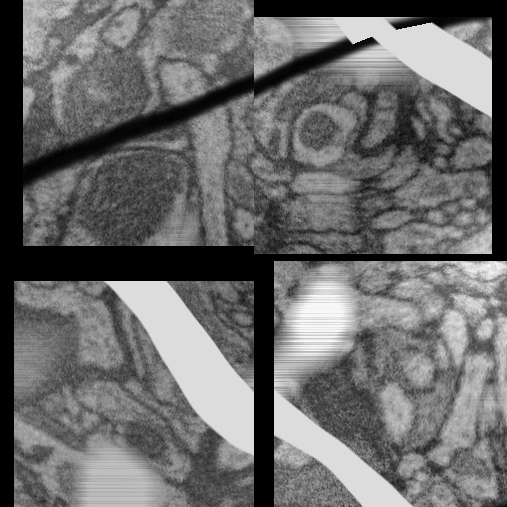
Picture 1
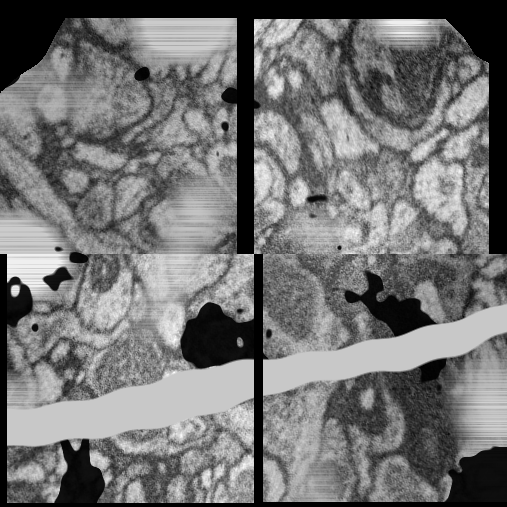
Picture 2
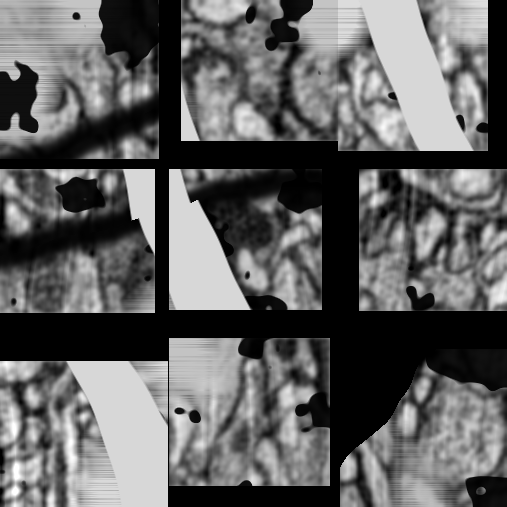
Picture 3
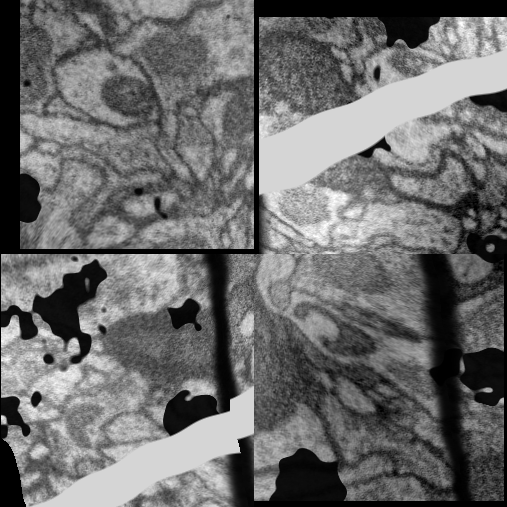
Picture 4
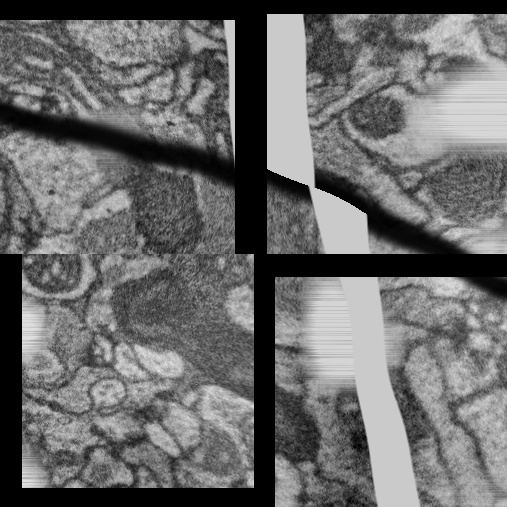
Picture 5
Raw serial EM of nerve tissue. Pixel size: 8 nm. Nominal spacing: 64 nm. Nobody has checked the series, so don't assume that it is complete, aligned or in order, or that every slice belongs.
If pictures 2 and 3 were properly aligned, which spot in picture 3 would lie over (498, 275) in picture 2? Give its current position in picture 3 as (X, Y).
(306, 243)

